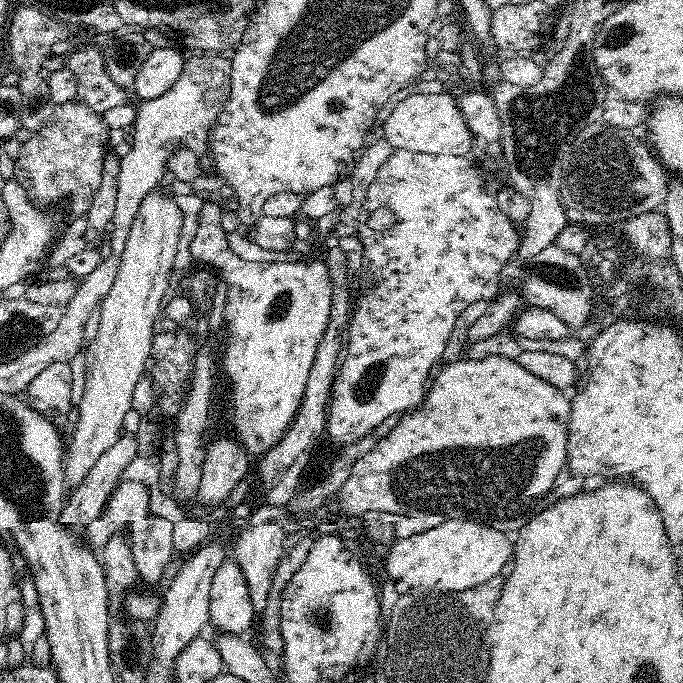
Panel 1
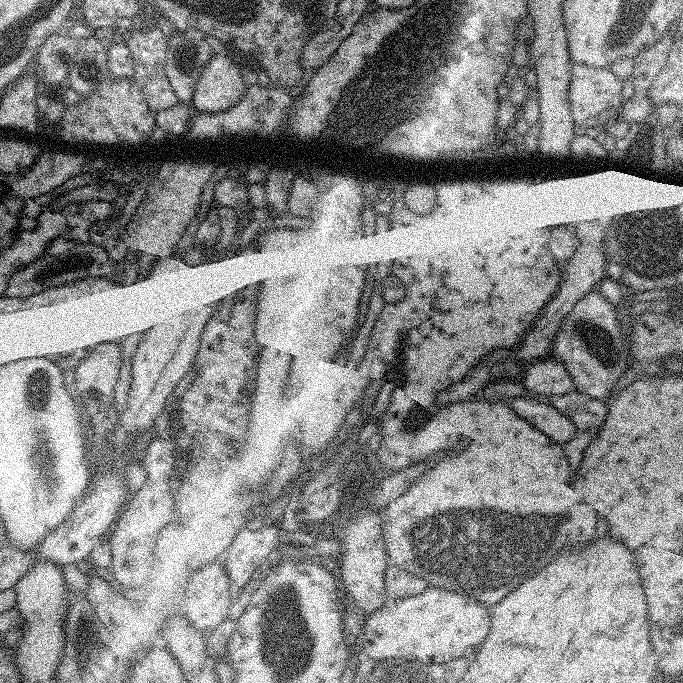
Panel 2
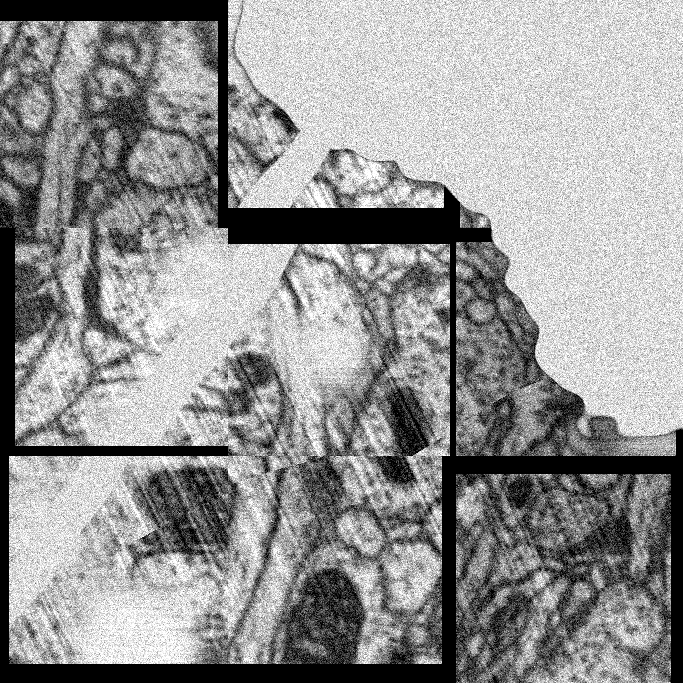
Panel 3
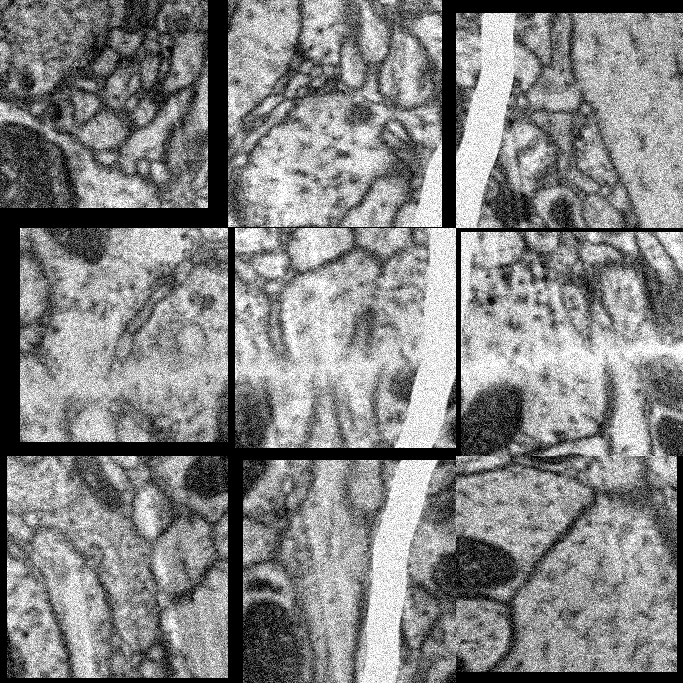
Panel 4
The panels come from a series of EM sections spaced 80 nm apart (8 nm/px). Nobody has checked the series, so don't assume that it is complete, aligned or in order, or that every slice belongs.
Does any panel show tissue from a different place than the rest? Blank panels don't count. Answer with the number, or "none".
none

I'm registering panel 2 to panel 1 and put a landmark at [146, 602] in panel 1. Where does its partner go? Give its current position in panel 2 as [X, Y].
[113, 627]

